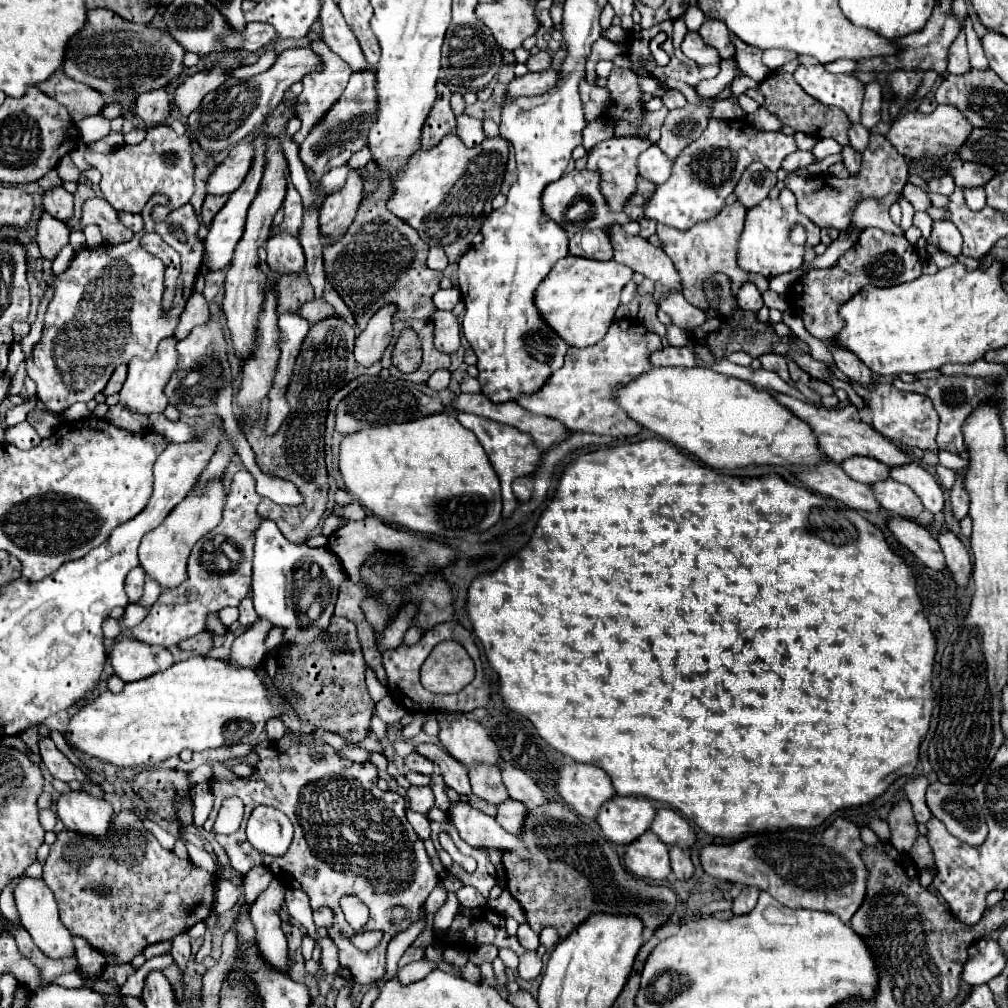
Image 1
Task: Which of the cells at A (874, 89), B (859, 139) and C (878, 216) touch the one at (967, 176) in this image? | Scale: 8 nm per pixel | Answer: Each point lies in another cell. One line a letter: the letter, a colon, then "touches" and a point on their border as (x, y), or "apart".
A: apart
B: apart
C: apart

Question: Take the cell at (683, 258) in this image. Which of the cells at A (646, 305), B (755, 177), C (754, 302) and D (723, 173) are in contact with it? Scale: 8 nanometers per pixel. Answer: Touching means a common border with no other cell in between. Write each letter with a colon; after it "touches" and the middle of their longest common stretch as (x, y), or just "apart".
A: apart
B: touches (742, 205)
C: touches (752, 284)
D: touches (694, 225)

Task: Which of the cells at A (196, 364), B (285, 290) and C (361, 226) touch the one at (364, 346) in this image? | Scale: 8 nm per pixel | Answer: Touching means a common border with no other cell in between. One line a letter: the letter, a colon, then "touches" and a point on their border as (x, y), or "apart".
A: apart
B: apart
C: touches (379, 310)

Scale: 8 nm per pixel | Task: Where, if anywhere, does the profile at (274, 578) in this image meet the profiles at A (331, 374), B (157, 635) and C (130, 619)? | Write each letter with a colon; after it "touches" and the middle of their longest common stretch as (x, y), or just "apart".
A: touches (280, 530)
B: touches (253, 557)
C: apart

